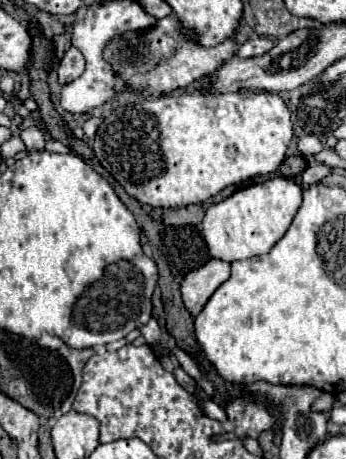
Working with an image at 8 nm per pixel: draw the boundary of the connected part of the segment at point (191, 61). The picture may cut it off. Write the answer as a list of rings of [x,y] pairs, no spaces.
[[[175,16],[157,20],[157,26],[149,32],[127,32],[107,44],[103,58],[127,80],[133,92],[141,94],[163,94],[177,88],[185,88],[191,82],[213,74],[227,58],[237,52],[237,40],[231,36],[213,48],[201,46],[193,40],[191,32]]]

